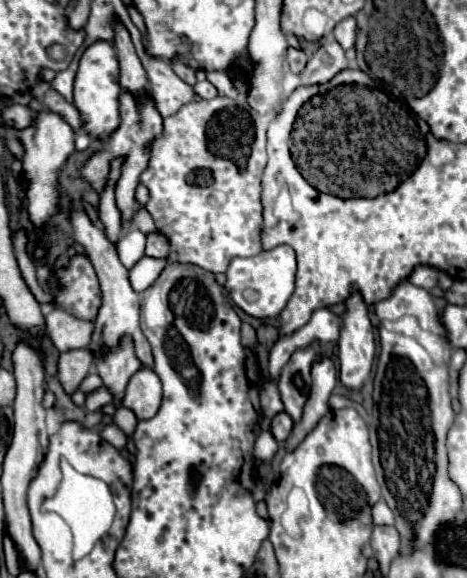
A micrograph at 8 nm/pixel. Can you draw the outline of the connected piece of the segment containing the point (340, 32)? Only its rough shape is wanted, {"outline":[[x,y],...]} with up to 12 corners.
{"outline":[[349,16],[333,30],[347,50],[355,46],[355,18]]}

